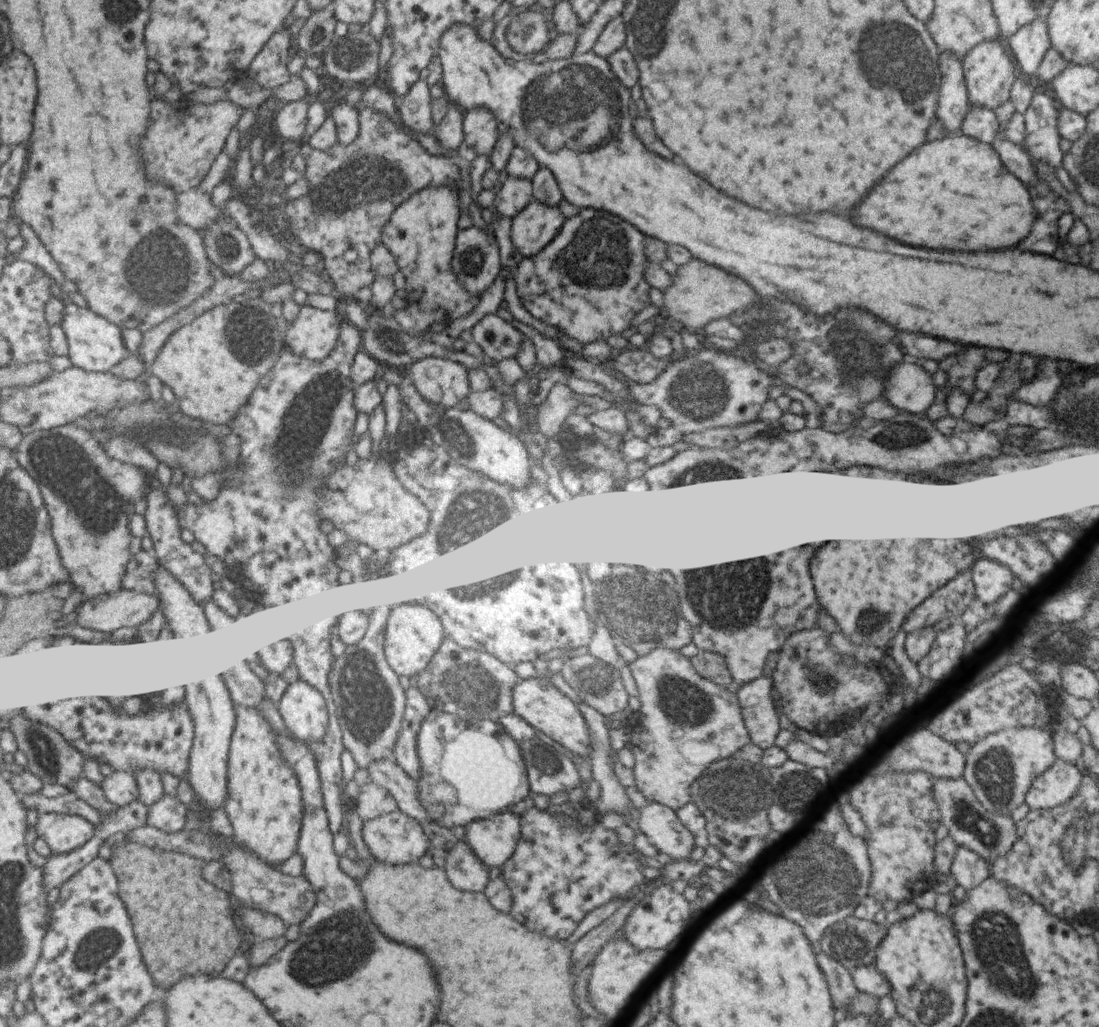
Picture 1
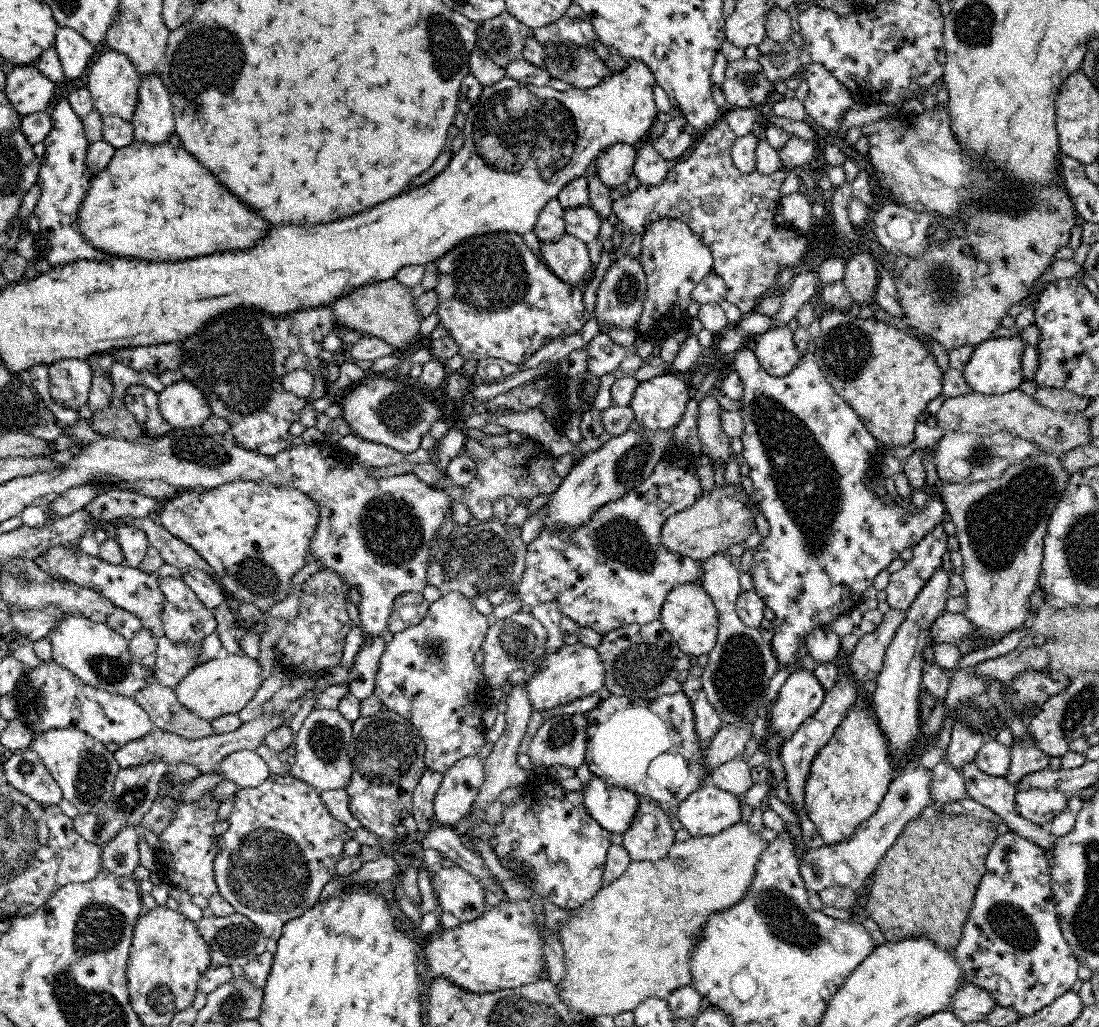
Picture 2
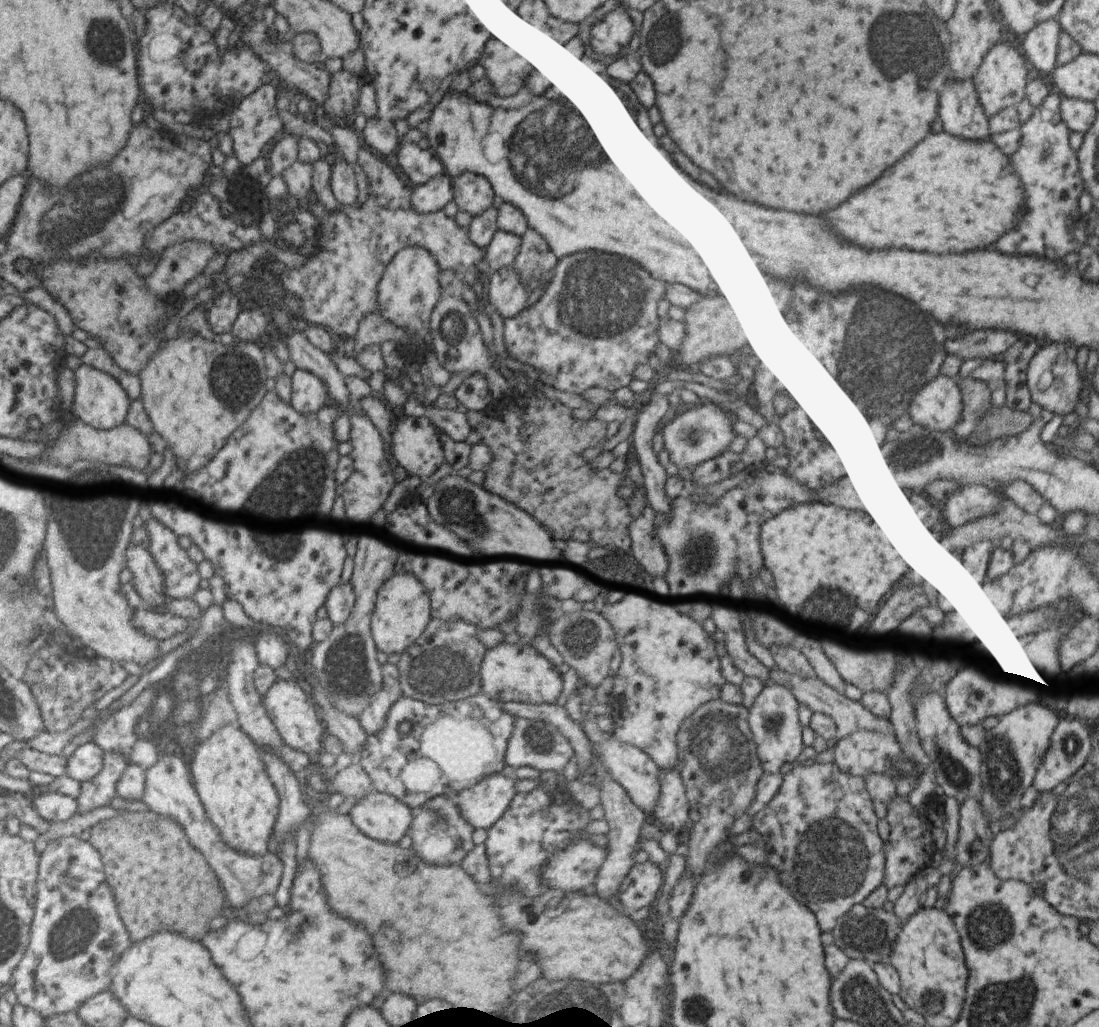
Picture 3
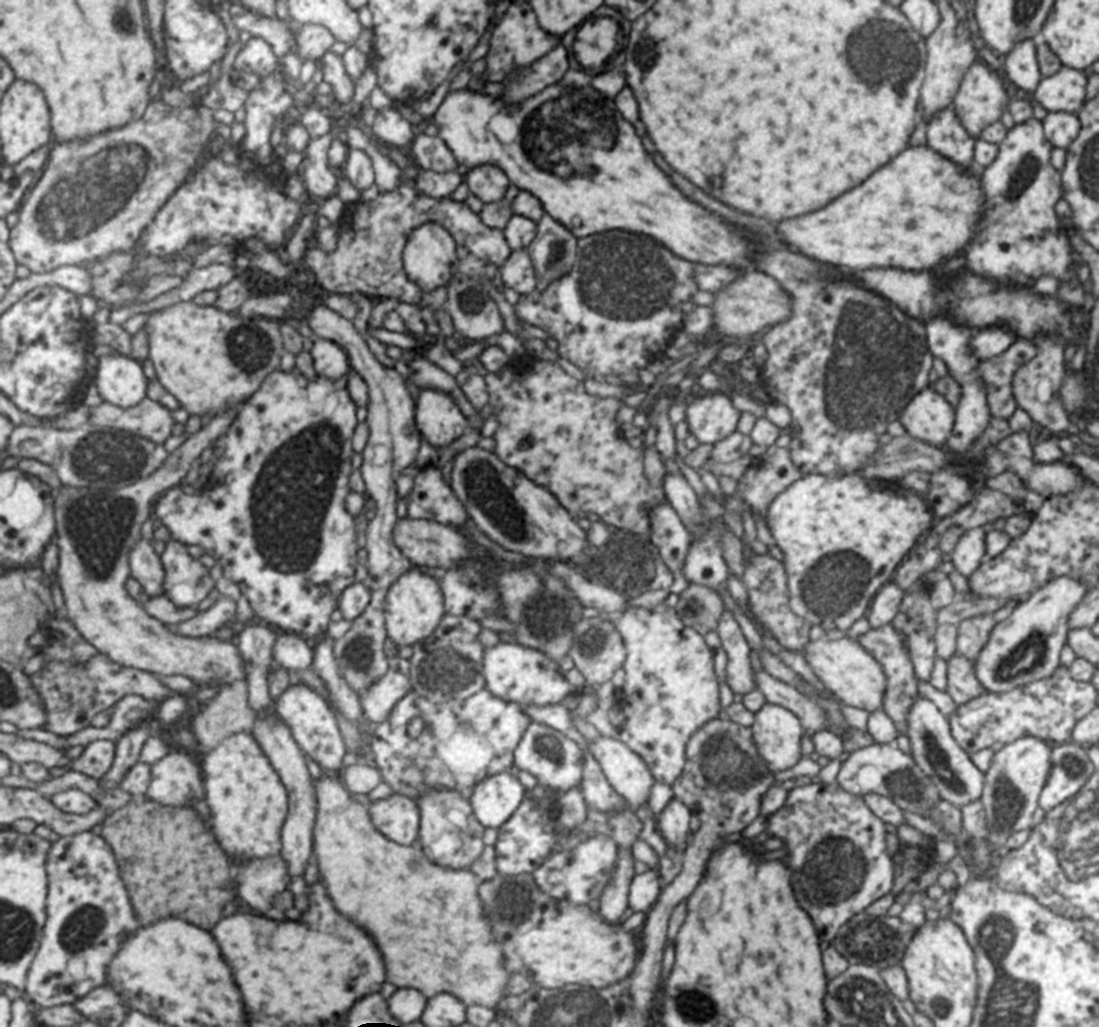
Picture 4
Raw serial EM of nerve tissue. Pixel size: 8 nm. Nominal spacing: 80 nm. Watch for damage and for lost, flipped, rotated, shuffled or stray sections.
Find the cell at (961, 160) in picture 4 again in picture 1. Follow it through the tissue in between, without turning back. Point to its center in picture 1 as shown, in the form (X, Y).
(952, 105)

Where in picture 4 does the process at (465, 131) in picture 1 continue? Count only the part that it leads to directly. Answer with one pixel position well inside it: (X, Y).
(487, 182)

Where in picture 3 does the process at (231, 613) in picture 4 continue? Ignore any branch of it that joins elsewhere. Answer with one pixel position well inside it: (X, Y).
(161, 627)

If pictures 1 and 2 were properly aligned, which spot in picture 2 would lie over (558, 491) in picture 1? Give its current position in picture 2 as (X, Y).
(539, 512)

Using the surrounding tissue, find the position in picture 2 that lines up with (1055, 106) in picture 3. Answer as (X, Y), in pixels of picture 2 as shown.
(61, 119)

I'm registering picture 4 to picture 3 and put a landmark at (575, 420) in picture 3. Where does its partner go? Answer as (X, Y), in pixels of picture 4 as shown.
(590, 394)

